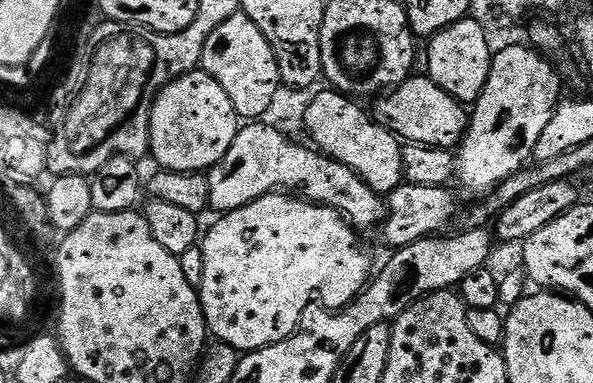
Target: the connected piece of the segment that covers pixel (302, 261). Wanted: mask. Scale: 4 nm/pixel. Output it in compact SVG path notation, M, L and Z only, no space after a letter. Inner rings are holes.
M275 191L271 195L259 198L239 210L224 213L218 220L221 221L219 221L206 236L204 233L203 239L199 244L203 256L203 278L202 284L199 287L199 295L201 305L203 306L203 314L205 315L206 329L208 329L212 335L214 332L215 335L213 336L216 337L218 341L233 347L238 354L257 352L261 348L278 344L279 341L292 336L294 332L298 331L303 310L311 307L314 301L316 301L313 300L316 296L321 299L318 300L320 307L330 310L344 310L360 292L365 291L365 285L368 284L371 279L369 256L357 245L358 233L348 224L345 217L335 211L334 208L324 208L322 204L311 204L308 200L298 198L296 195L282 194L280 191Z

